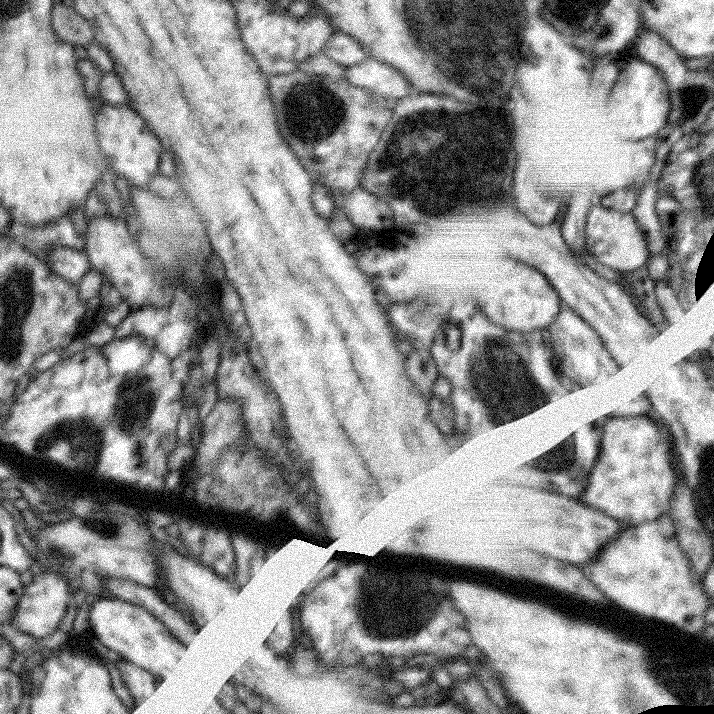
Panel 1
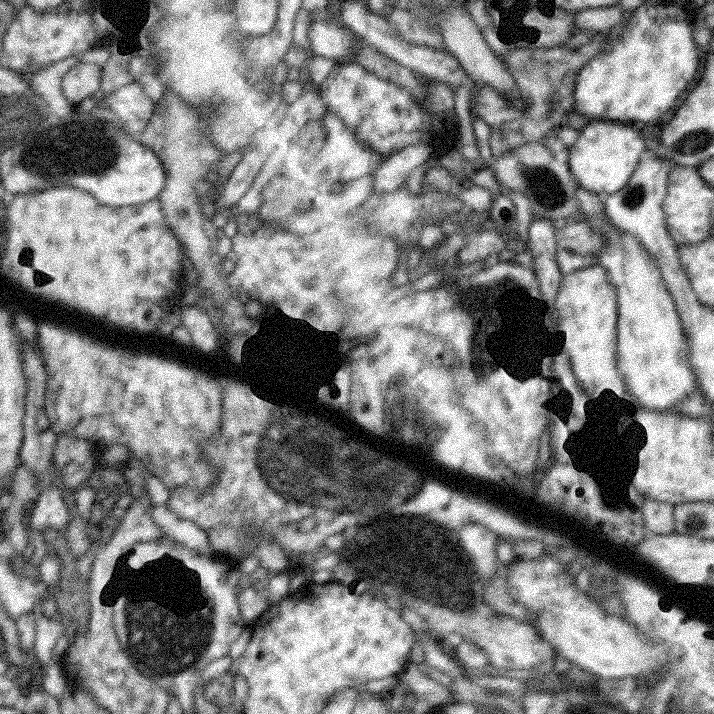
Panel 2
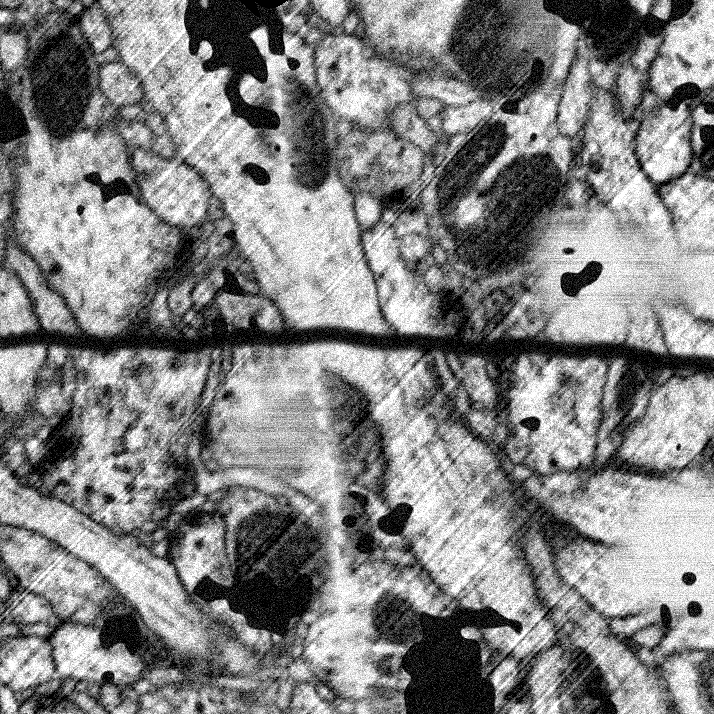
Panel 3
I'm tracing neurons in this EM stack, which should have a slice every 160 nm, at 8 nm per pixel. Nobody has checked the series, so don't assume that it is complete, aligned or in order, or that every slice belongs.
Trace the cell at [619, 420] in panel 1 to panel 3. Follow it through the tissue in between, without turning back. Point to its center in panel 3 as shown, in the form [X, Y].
[681, 418]

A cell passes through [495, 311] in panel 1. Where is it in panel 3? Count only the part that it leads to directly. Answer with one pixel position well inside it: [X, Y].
[586, 336]

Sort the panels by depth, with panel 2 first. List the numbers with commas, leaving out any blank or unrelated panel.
2, 3, 1

